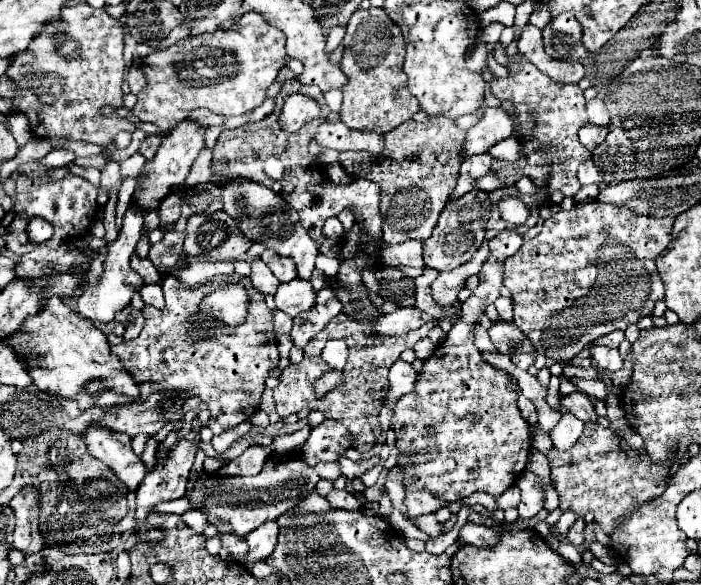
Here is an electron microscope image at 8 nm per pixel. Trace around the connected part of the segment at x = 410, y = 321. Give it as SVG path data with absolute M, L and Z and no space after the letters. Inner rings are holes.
M397 308L393 314L379 316L377 334L381 336L403 336L411 330L421 328L427 322L437 322L419 308Z

